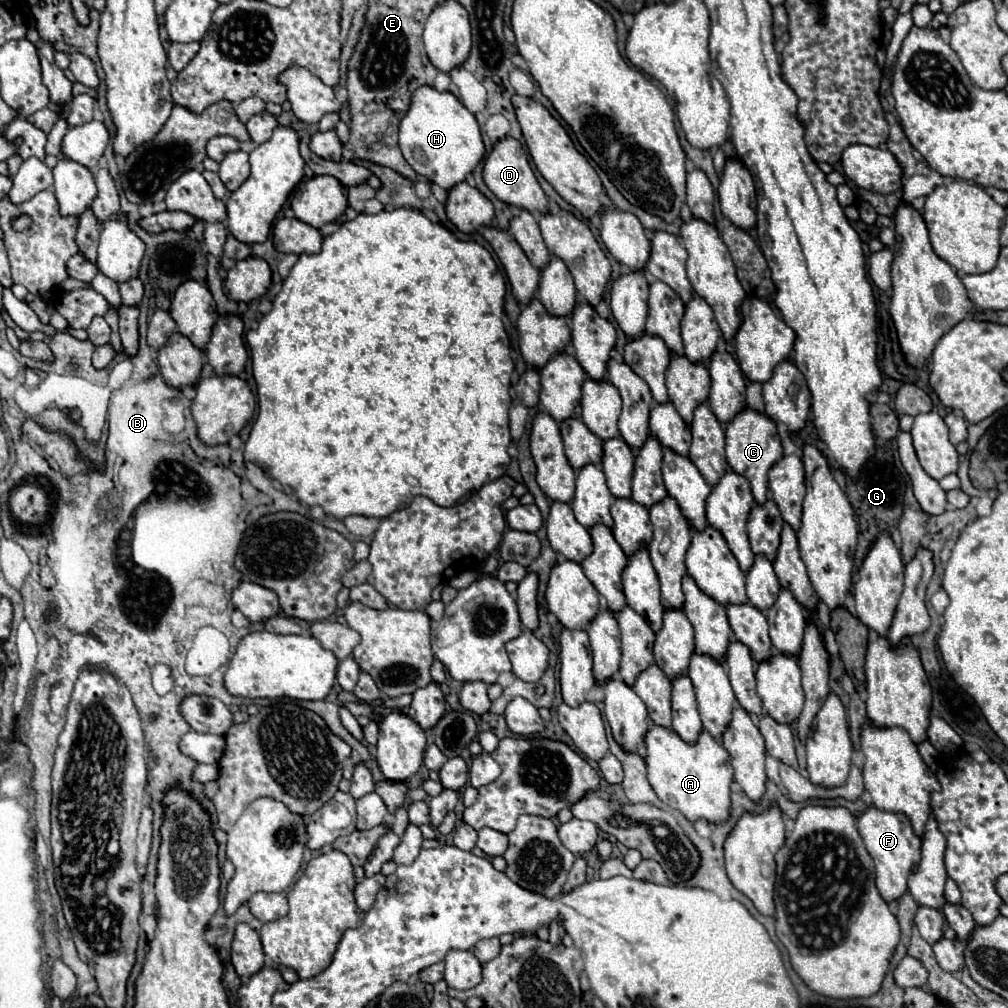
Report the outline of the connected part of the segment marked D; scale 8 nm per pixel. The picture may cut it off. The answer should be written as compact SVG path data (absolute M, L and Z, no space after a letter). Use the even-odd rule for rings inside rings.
M506 136L494 144L492 152L484 160L484 172L482 174L484 174L486 186L494 192L494 196L498 200L502 200L510 206L516 206L516 208L538 212L538 214L548 212L548 202L544 196L544 190L540 188L540 184L538 184L538 180L536 180L536 176L528 164L528 156L516 138Z

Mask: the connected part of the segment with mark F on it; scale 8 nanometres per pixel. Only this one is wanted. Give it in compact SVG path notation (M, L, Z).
M868 806L862 816L858 816L858 832L866 844L868 854L874 860L876 868L876 888L880 896L890 902L894 898L900 898L908 886L908 874L918 864L920 858L920 836L914 834L910 818L902 812L884 812L876 806Z

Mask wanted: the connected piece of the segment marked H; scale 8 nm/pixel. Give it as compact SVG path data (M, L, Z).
M420 86L414 90L410 108L400 120L398 144L406 162L444 190L462 182L484 156L480 126L474 114L452 92L440 92L432 86Z

